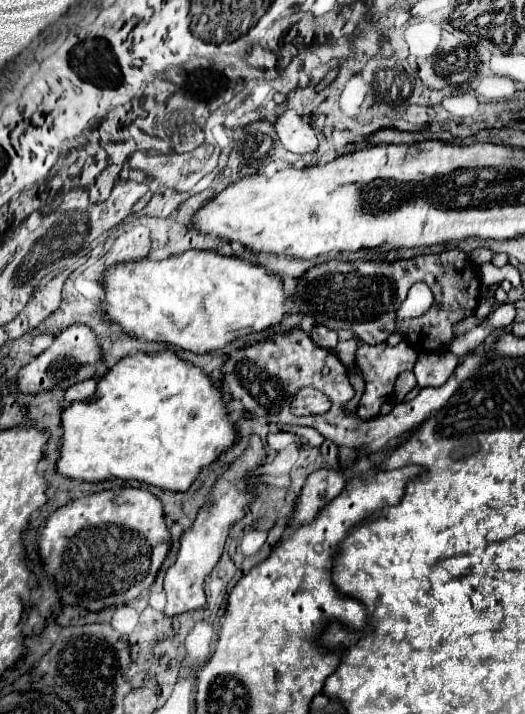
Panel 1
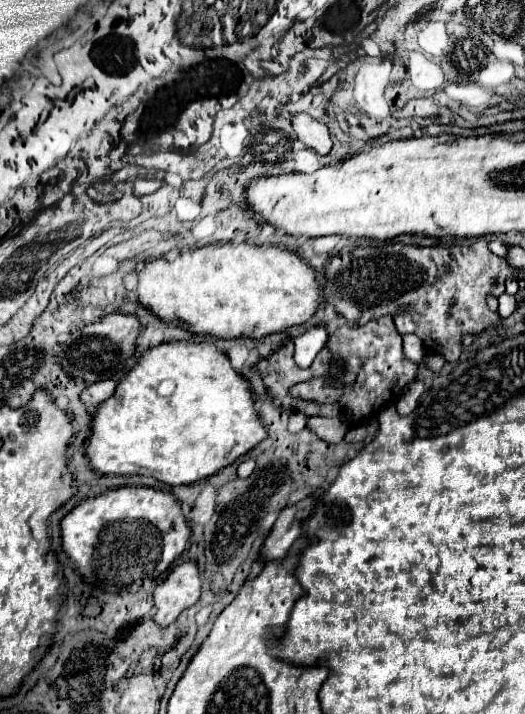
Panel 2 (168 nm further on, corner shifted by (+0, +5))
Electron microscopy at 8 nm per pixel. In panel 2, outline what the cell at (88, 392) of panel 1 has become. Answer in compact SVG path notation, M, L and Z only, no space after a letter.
M98 381L88 385L82 391L82 401L84 405L88 405L88 409L96 409L100 403L104 403L106 399L110 399L116 391L116 383L114 381Z

